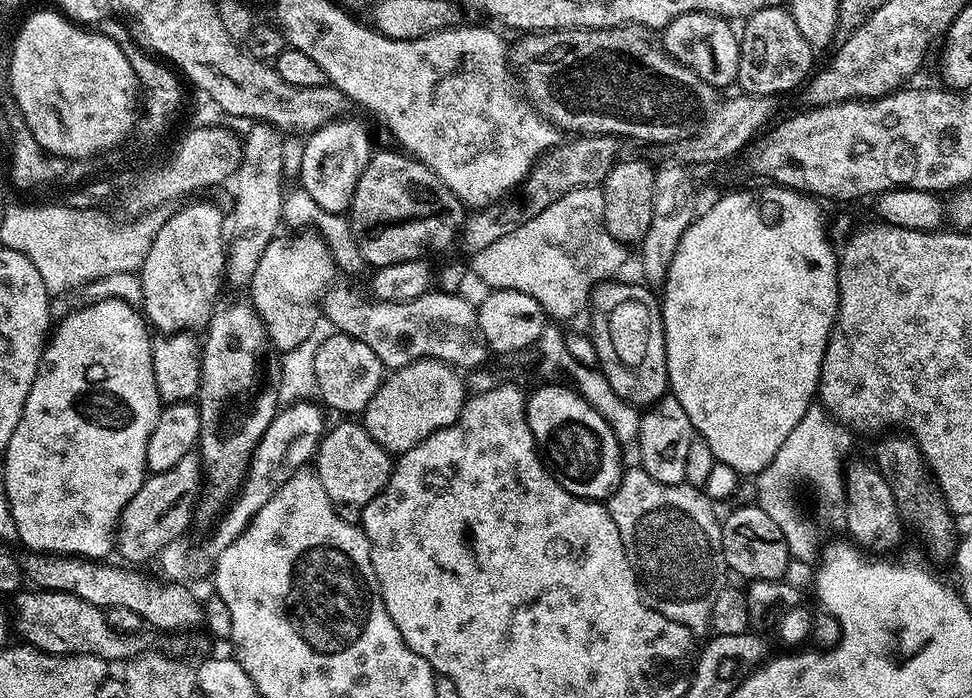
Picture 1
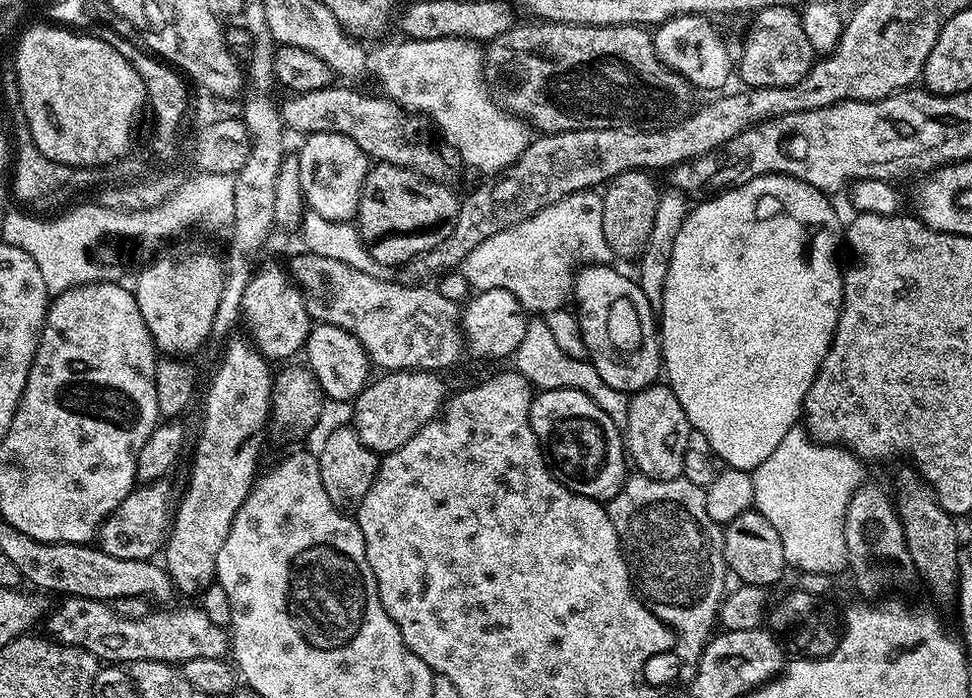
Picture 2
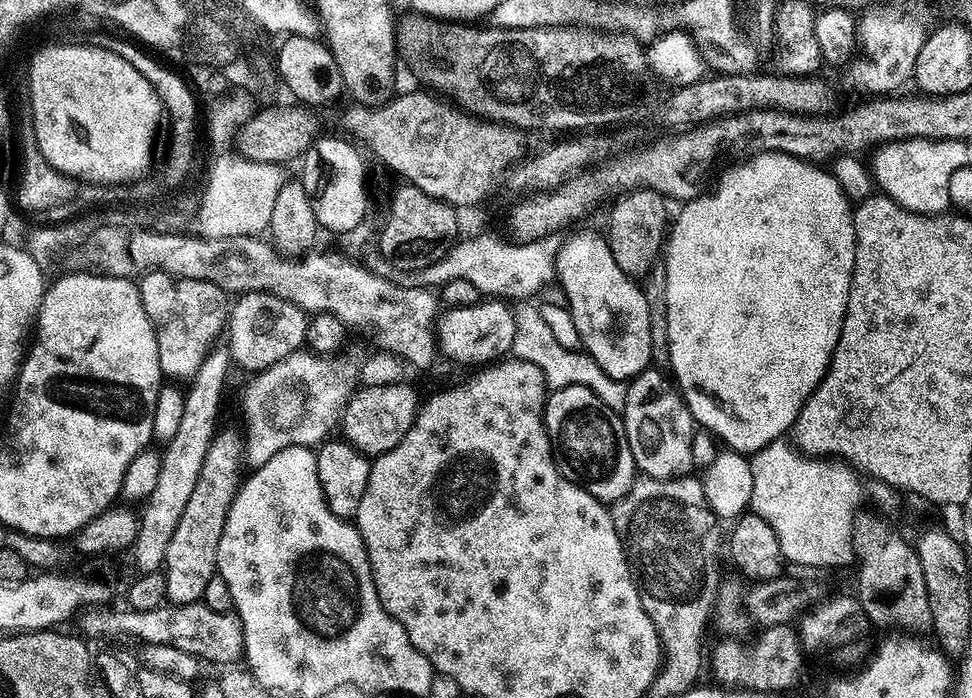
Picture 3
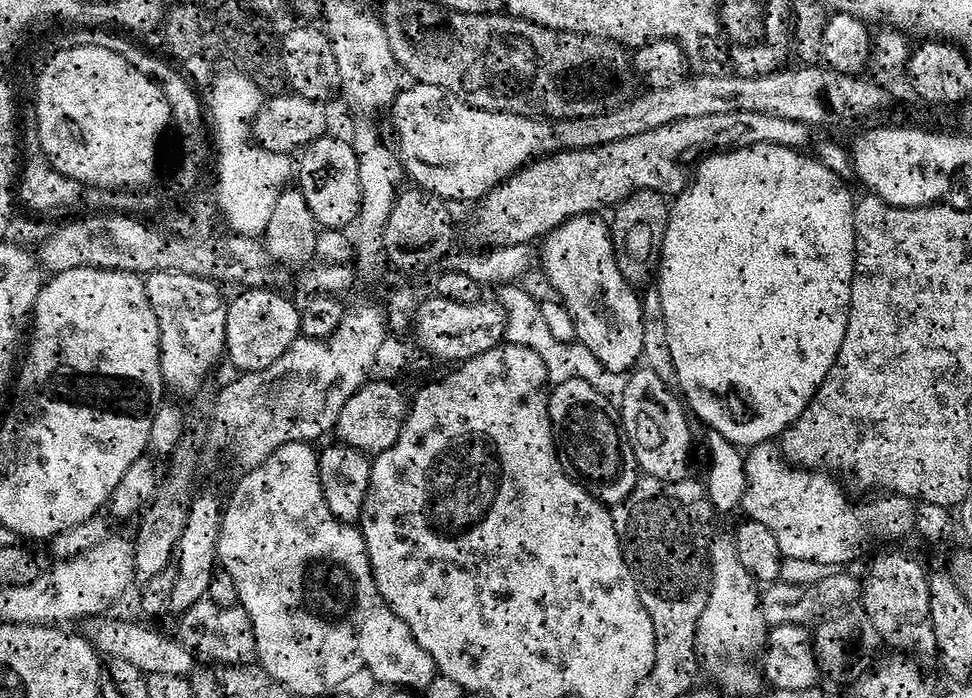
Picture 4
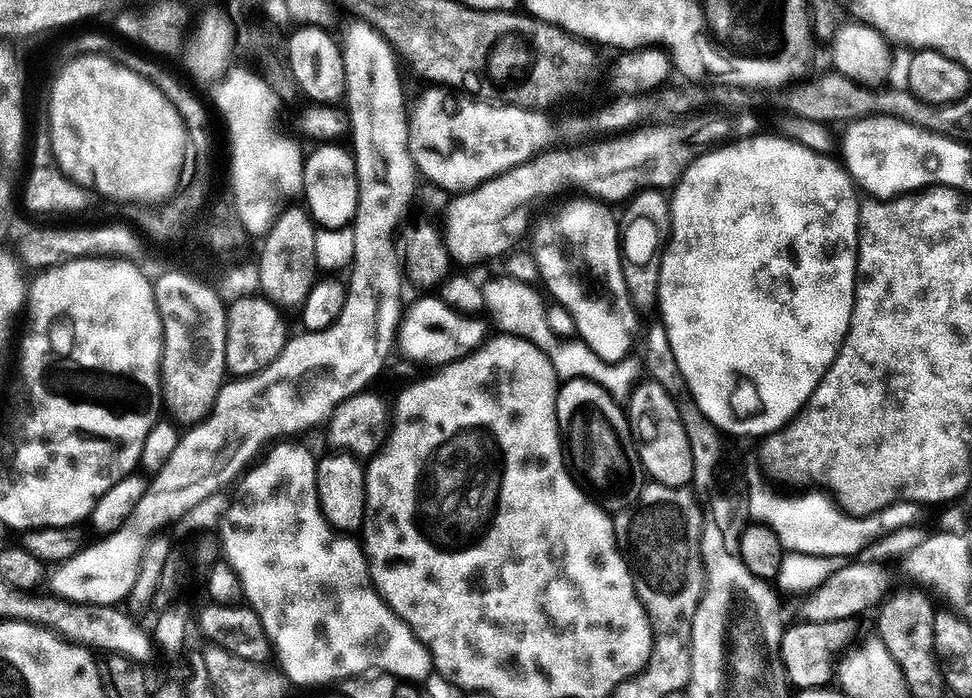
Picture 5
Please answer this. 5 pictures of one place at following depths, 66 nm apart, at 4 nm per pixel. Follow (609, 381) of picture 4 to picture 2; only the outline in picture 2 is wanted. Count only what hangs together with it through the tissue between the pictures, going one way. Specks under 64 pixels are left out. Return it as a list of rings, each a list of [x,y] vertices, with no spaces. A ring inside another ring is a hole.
[[[532,318],[528,321],[528,329],[522,337],[518,350],[514,353],[515,371],[520,372],[528,379],[529,384],[537,389],[545,388],[573,388],[582,390],[617,424],[623,426],[628,420],[629,397],[623,392],[614,390],[614,386],[606,386],[602,382],[602,374],[592,365],[591,360],[579,360],[570,358],[566,350],[558,350],[558,342],[554,342],[554,334],[550,334],[550,326],[546,326],[543,318]]]

